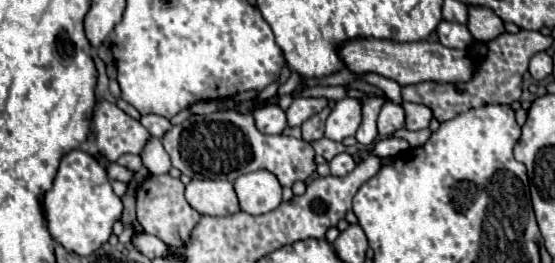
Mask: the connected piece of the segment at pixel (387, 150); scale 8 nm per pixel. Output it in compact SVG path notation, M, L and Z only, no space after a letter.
M383 138L373 144L371 154L375 154L377 158L393 158L393 156L405 152L407 148L409 148L409 144L401 138Z

